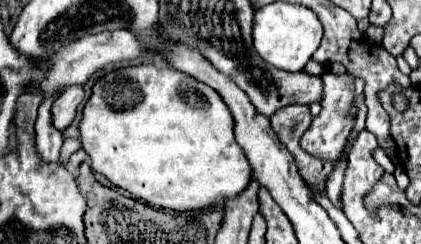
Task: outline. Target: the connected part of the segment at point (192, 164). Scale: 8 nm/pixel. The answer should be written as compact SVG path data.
M137 65L117 69L93 85L93 95L79 123L81 143L91 157L91 167L113 185L129 191L153 207L195 211L233 199L247 189L253 169L233 135L233 115L221 95L205 83L167 65Z

